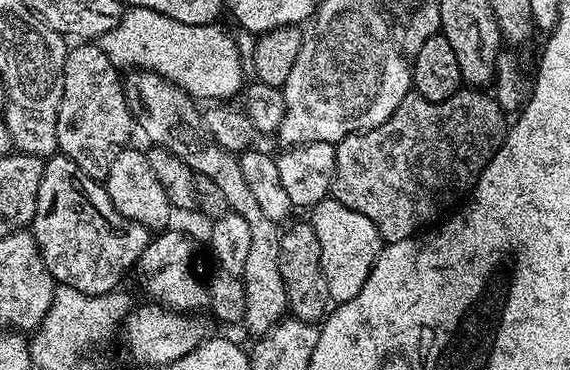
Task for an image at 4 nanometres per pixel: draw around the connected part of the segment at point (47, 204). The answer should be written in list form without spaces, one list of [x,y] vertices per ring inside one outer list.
[[[60,152],[48,159],[43,172],[43,180],[39,184],[39,196],[37,197],[37,207],[35,208],[35,216],[31,223],[31,232],[35,236],[35,240],[39,244],[39,252],[43,256],[43,260],[47,264],[47,268],[51,272],[54,283],[70,286],[84,294],[112,294],[118,289],[117,286],[121,282],[121,277],[128,270],[132,271],[138,260],[141,259],[141,253],[144,252],[146,244],[149,242],[151,232],[143,224],[137,222],[139,232],[139,242],[127,242],[129,250],[125,250],[127,246],[113,246],[117,248],[117,254],[107,254],[107,256],[91,256],[91,244],[73,244],[73,226],[71,226],[71,212],[75,208],[73,200],[77,200],[77,204],[81,206],[81,188],[79,184],[75,184],[73,180],[83,180],[79,164],[75,164],[75,160],[71,160],[66,154]]]

